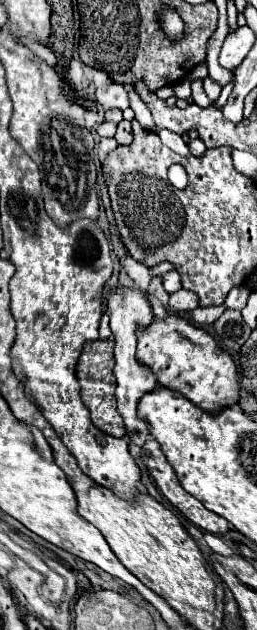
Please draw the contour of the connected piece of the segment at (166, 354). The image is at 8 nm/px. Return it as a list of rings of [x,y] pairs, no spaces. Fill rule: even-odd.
[[[169,315],[163,321],[155,319],[147,329],[137,331],[137,359],[157,375],[161,387],[181,393],[207,413],[219,413],[241,399],[231,355],[221,351],[207,331],[197,329],[179,315]]]

